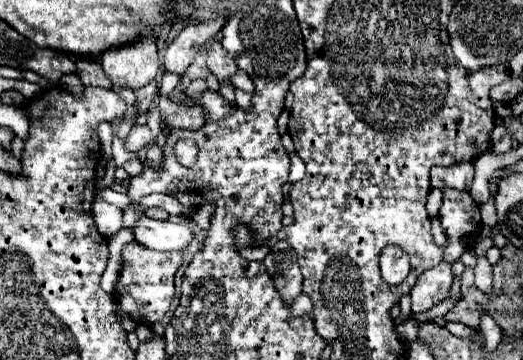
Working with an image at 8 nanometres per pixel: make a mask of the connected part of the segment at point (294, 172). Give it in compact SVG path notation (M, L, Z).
M288 153L288 155L290 155L290 177L288 177L288 181L296 183L304 177L304 161L296 153Z

